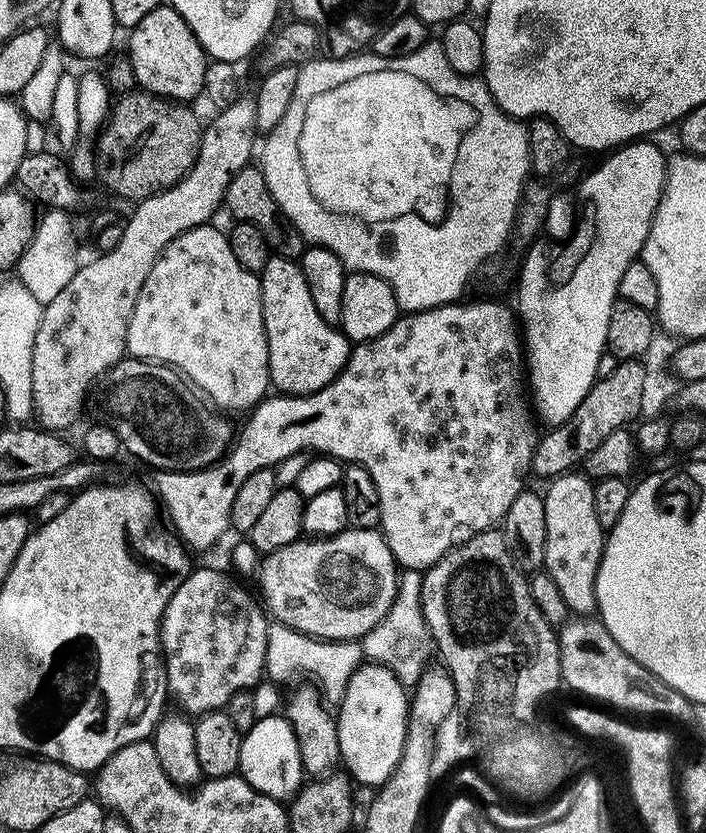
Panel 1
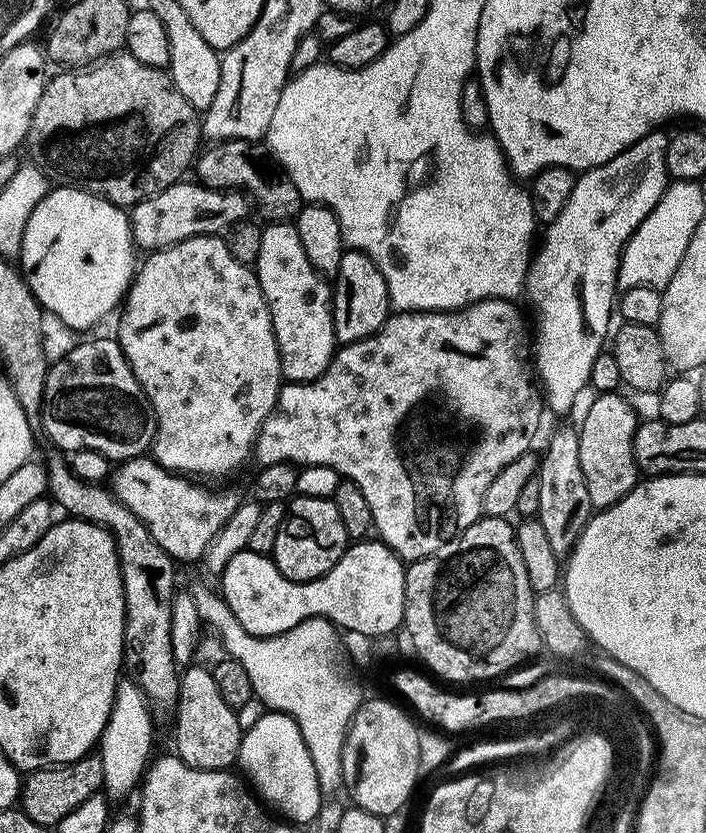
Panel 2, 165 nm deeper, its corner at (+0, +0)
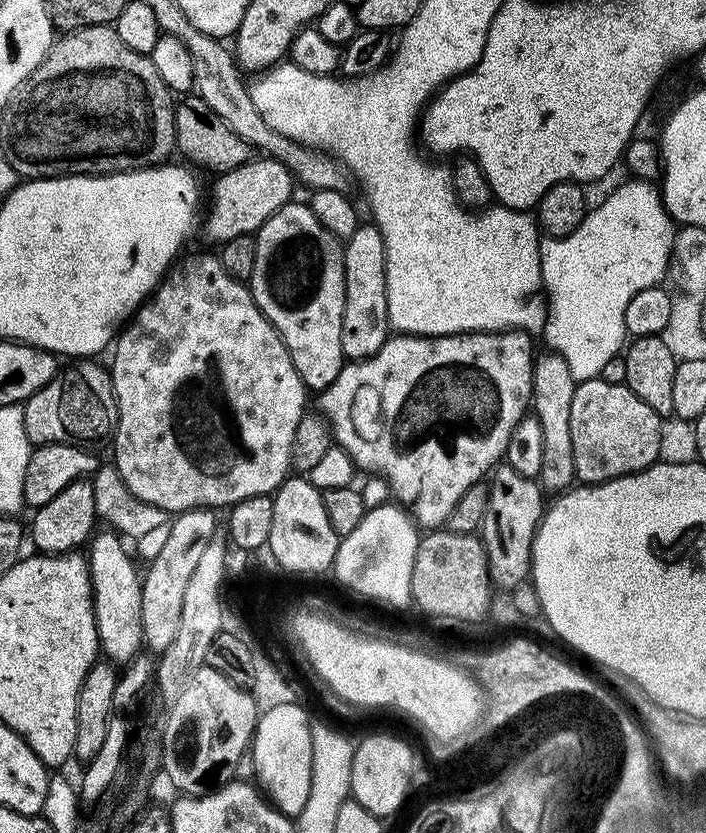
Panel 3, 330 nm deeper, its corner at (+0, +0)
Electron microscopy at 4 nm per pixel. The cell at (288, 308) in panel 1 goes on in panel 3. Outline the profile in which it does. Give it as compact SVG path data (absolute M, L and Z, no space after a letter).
M307 203L283 204L255 233L256 253L250 287L252 297L262 314L276 328L282 338L305 389L319 394L338 378L344 369L346 358L342 354L342 310L344 309L344 249L341 241L314 218Z

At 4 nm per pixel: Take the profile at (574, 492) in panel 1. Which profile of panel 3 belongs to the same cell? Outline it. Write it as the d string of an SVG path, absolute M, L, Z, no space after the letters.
M544 350L541 356L539 353L533 359L530 408L542 426L542 466L538 483L548 494L563 493L576 480L574 446L570 442L570 406L576 386L577 381L572 379L570 366L566 366L566 362L557 352Z

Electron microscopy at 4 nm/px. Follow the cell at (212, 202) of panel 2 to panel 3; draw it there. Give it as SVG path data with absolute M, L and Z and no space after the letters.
M253 158L229 172L221 172L215 177L216 185L212 188L212 205L207 205L204 220L204 232L215 242L223 242L239 236L251 236L260 228L283 204L293 199L292 172L277 160L269 158Z

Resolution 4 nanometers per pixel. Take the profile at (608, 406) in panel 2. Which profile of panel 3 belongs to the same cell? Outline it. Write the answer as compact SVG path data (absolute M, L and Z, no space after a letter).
M599 377L577 383L570 406L570 442L574 446L576 480L584 486L603 484L605 480L617 480L620 476L630 476L634 472L643 472L652 467L661 459L662 423L657 412L651 410L646 402L642 402L627 385L608 383Z

